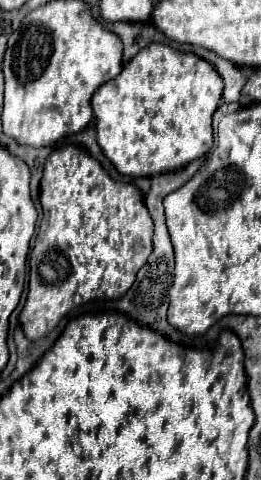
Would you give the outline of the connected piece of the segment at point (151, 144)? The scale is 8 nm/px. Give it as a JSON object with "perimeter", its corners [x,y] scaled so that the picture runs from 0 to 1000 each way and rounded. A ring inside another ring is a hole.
{"perimeter":[[[586,90],[533,106],[448,165],[364,190],[349,223],[372,298],[471,365],[586,369],[693,352],[816,306],[808,244],[847,190],[854,165],[785,123]]]}

